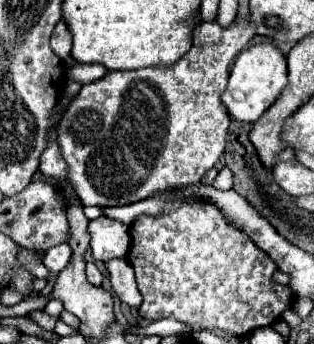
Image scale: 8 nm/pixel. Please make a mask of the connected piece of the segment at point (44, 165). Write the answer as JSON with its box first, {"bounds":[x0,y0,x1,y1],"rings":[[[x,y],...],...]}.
{"bounds":[39,126,67,182],"rings":[[[55,126],[51,128],[51,140],[49,140],[49,146],[47,150],[41,154],[41,164],[39,164],[39,170],[45,174],[45,176],[51,176],[51,178],[61,178],[67,182],[67,164],[63,158],[59,158],[59,150],[57,150],[57,142],[55,142]]]}

